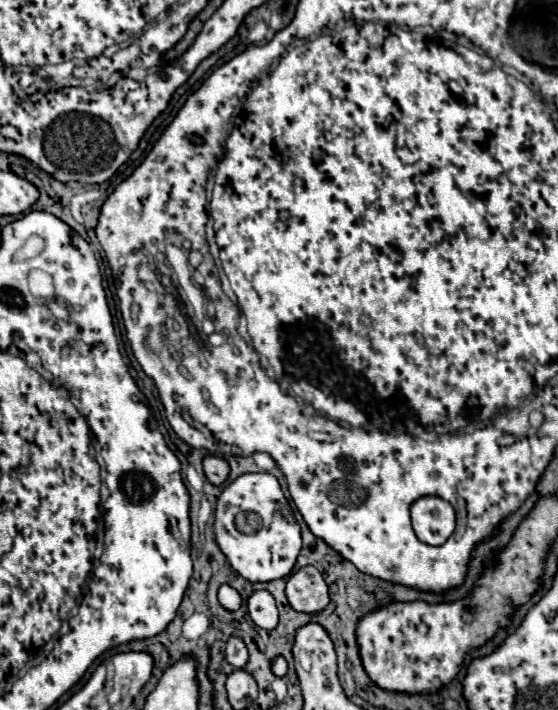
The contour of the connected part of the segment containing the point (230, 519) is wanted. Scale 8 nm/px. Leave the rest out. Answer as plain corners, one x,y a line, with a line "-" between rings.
244,473
222,491
216,507
214,535
232,569
252,583
286,577
302,548
300,525
278,479
270,473

